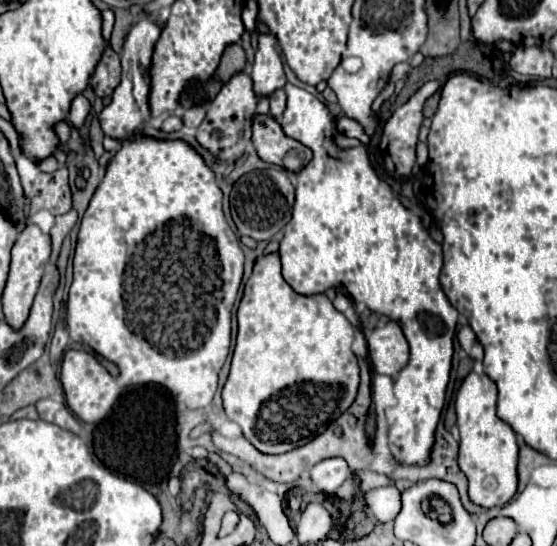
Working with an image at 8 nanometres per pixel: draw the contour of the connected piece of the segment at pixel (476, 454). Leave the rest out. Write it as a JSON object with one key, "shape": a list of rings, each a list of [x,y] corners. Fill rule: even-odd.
{"shape":[[[468,373],[456,393],[456,415],[460,429],[458,465],[468,477],[470,499],[486,509],[508,503],[518,489],[518,439],[512,427],[496,415],[496,385],[488,375]]]}

